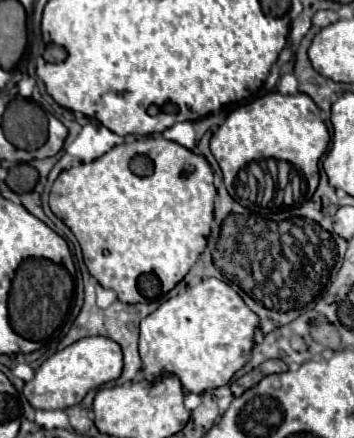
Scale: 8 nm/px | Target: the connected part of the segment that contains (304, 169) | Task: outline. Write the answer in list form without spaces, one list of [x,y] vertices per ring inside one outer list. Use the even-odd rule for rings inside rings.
[[[269,92],[269,94],[265,94],[263,98],[257,98],[251,102],[251,104],[241,105],[239,108],[235,108],[235,110],[231,111],[227,117],[225,118],[225,122],[219,126],[219,130],[213,134],[213,138],[211,138],[211,152],[213,152],[213,156],[217,158],[217,162],[219,162],[219,166],[221,166],[221,172],[223,172],[223,180],[225,180],[225,186],[227,186],[227,190],[229,190],[229,194],[241,204],[241,206],[261,206],[261,208],[269,208],[269,210],[287,210],[287,206],[303,206],[305,202],[309,202],[311,200],[311,190],[317,186],[317,182],[319,182],[319,152],[321,152],[321,156],[323,156],[323,152],[327,150],[327,144],[329,144],[329,132],[327,132],[327,126],[325,126],[325,122],[321,120],[321,114],[319,114],[319,108],[317,108],[317,104],[307,96],[307,94],[291,94],[291,96],[285,96],[285,94],[279,94],[279,92]],[[283,160],[285,162],[289,162],[291,164],[291,168],[289,170],[299,170],[301,174],[303,174],[303,178],[305,178],[305,188],[303,190],[307,190],[307,192],[303,192],[303,196],[291,196],[291,194],[287,194],[287,190],[283,190],[283,188],[279,188],[277,186],[277,174],[279,174],[279,170],[283,170]]]

